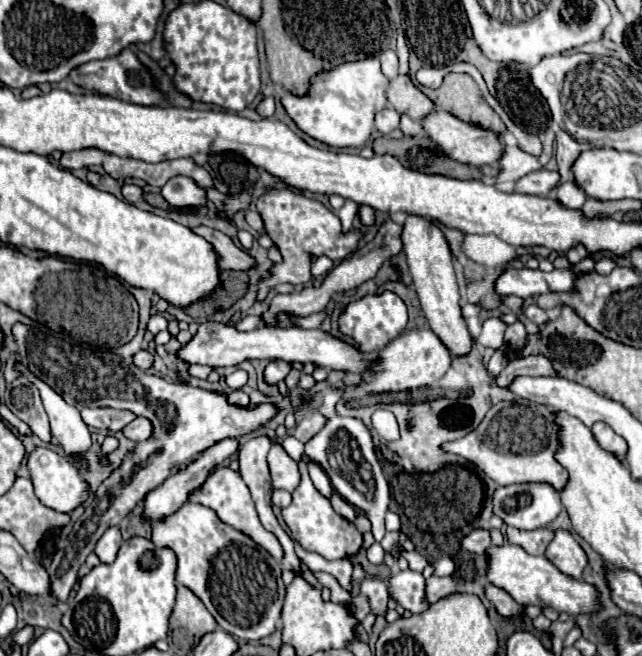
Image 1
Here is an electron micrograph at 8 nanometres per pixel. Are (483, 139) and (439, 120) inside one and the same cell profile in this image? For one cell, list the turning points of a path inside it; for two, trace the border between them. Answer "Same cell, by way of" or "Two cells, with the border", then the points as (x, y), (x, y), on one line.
Same cell, by way of (477, 144)

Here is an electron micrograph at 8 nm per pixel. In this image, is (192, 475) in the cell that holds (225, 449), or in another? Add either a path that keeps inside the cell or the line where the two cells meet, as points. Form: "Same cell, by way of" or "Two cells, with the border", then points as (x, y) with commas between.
Same cell, by way of (207, 458)

